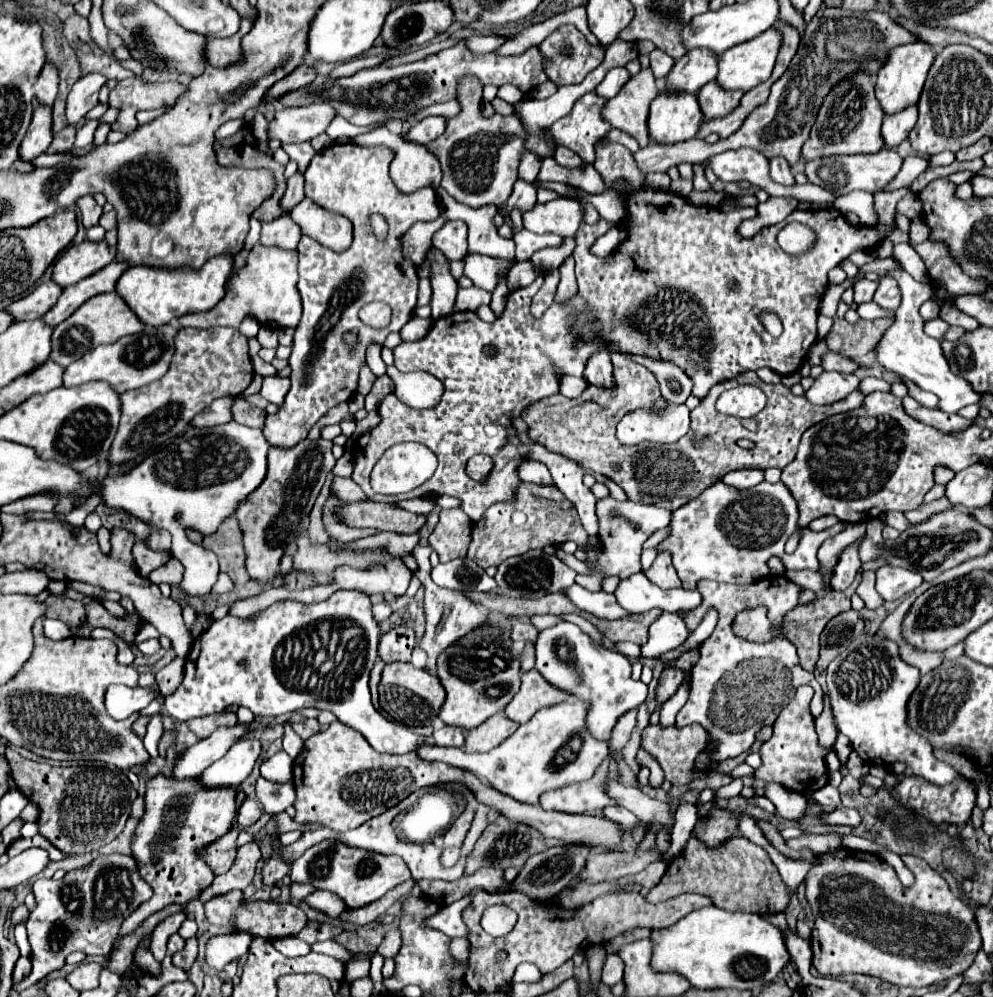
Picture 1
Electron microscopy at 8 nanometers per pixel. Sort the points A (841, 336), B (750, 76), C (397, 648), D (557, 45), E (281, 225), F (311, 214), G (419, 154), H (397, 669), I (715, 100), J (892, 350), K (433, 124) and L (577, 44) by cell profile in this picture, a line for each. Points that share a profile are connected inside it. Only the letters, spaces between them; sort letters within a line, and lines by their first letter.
A
B
C
D L
E
F
G
H
I
J
K

